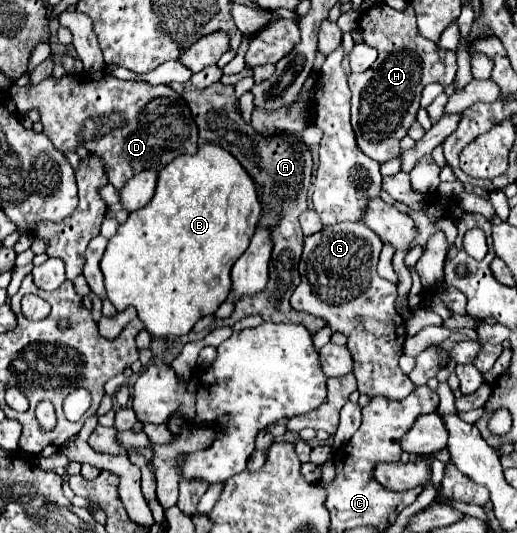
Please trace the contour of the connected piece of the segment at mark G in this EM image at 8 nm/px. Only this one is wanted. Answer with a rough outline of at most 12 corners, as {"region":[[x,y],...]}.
{"region":[[359,222],[307,236],[291,306],[347,336],[361,394],[403,400],[407,334]]}

